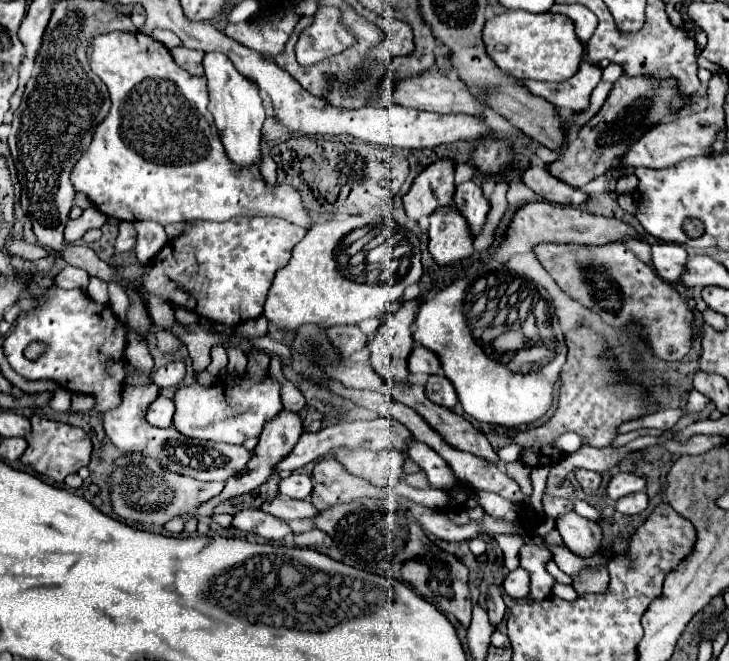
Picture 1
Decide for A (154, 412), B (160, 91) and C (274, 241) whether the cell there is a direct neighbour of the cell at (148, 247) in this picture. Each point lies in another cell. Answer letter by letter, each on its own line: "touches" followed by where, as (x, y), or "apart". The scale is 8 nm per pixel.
A: apart
B: touches (149, 220)
C: touches (157, 253)

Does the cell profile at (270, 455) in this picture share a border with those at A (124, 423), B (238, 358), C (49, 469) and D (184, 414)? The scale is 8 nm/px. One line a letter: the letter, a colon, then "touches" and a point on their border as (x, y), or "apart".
A: touches (245, 469)
B: apart
C: apart
D: touches (269, 421)

